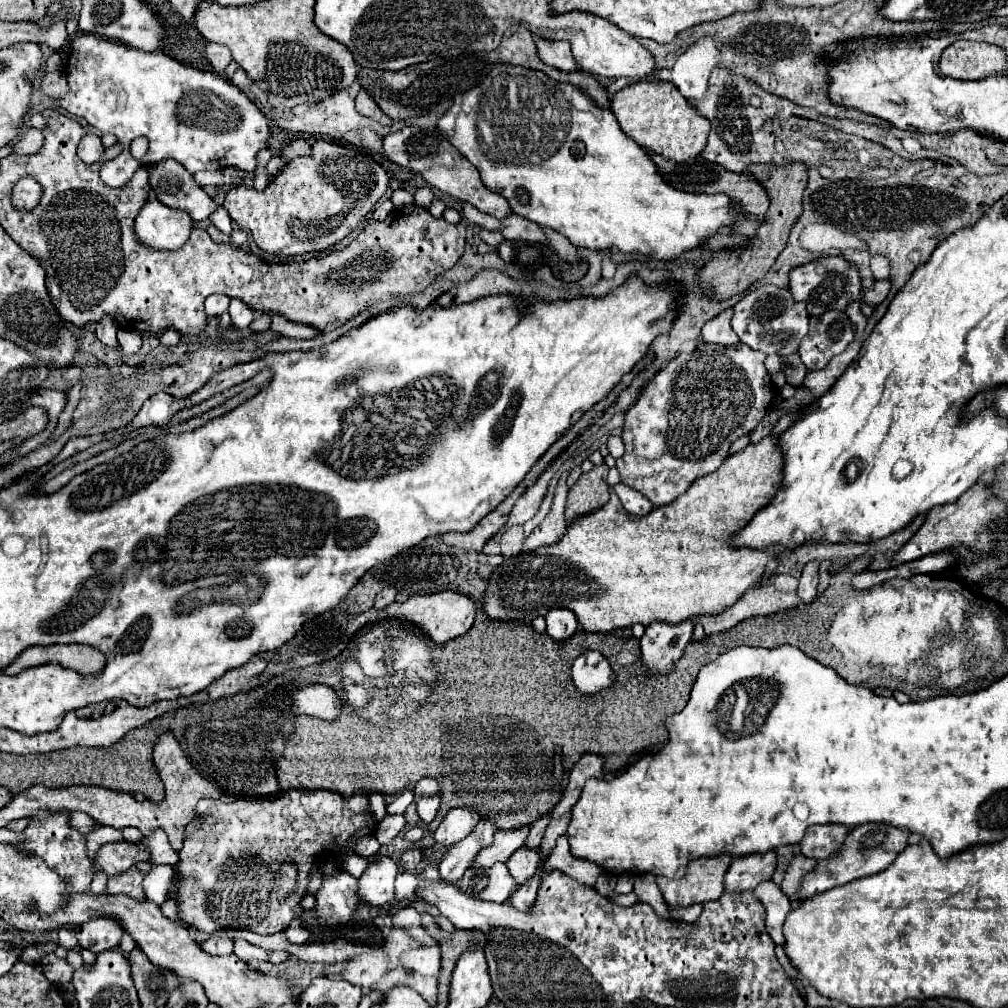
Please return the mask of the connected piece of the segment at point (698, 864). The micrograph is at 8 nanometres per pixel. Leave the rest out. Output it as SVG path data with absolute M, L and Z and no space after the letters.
M718 855L710 859L694 859L686 867L682 879L658 879L664 901L672 909L690 907L694 903L706 903L720 899L722 877L730 865L730 855Z

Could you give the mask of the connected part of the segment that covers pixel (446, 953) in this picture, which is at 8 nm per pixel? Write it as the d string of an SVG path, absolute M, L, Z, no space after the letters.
M436 923L428 925L428 933L440 943L440 949L442 949L442 971L438 977L440 985L446 985L446 981L450 981L450 975L456 967L458 957L472 947L482 947L484 939L486 939L480 931L456 929L454 933L448 933L448 931L440 929Z

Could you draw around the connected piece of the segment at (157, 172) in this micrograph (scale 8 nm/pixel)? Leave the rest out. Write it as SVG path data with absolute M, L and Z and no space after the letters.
M174 159L152 165L148 173L158 201L166 207L186 211L194 221L204 221L216 211L206 191L184 167L180 167L180 163L174 163Z

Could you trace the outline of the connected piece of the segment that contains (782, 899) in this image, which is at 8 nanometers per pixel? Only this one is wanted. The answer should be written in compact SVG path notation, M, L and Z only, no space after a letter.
M764 881L754 889L754 895L762 903L766 911L766 931L772 937L774 943L784 945L784 935L782 935L782 925L786 915L790 913L790 899L780 891L778 885L772 881Z

